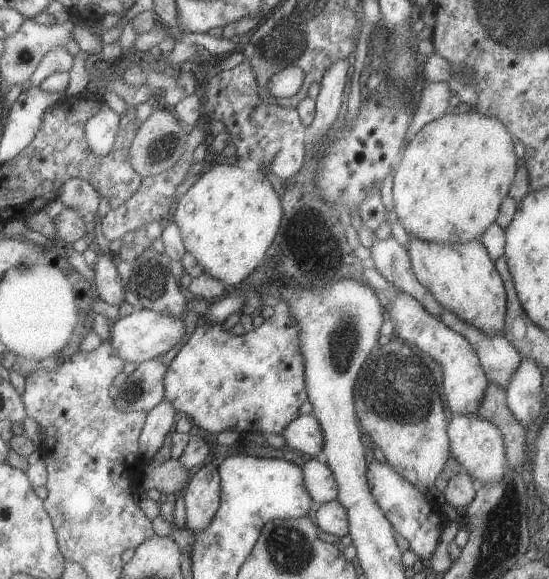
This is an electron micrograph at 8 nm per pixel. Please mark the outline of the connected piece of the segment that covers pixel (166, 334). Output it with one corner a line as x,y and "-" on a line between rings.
143,308
141,311
131,312
123,319
111,321
106,342
113,349
113,353
117,357
121,357
125,363
139,364
153,359
153,357
163,356
171,347
175,347
181,341
183,333
185,333
181,320
180,317
171,317
171,315

